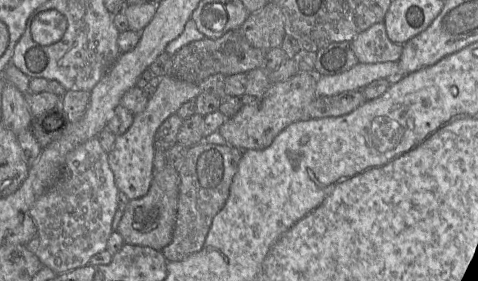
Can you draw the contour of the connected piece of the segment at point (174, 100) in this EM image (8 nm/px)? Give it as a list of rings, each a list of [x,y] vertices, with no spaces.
[[[172,75],[163,76],[146,108],[134,115],[133,123],[121,135],[117,135],[108,153],[108,163],[114,175],[117,189],[130,200],[141,198],[149,191],[154,176],[154,137],[157,129],[186,102],[195,100],[202,92],[199,85],[189,83]]]

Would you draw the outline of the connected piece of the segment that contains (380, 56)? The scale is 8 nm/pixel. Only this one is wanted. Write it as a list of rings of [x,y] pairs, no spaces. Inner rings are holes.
[[[383,22],[360,33],[351,46],[359,63],[364,64],[398,62],[403,51],[403,45],[390,41]]]

